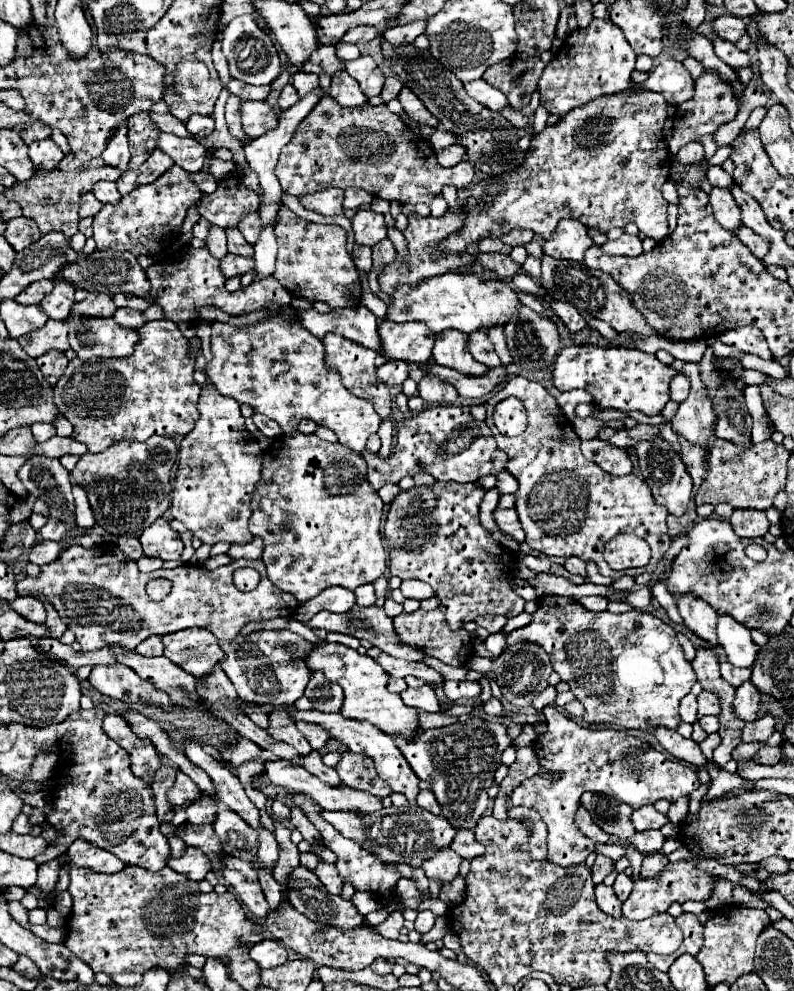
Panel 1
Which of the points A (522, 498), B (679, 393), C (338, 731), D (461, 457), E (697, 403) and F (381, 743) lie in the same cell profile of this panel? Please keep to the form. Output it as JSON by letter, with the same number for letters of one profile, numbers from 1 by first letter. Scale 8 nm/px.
{"A":1,"B":2,"C":3,"D":4,"E":5,"F":3}

